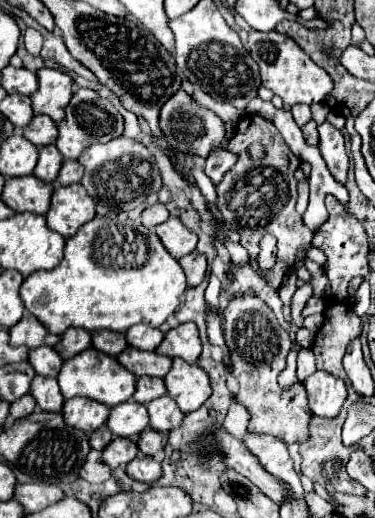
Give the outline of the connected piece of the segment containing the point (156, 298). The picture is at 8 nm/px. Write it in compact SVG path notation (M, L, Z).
M118 215L114 219L94 217L84 223L78 233L66 241L62 263L52 271L36 271L26 277L20 287L20 297L26 311L38 317L50 333L62 335L68 327L82 327L86 331L126 331L136 323L160 327L178 309L186 287L186 275L180 263L166 251L156 231Z

